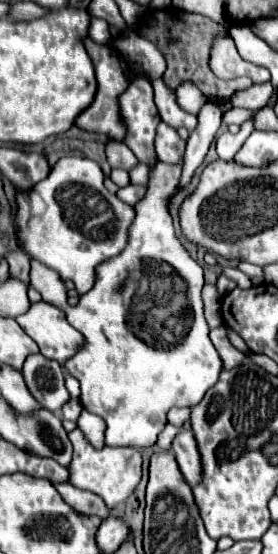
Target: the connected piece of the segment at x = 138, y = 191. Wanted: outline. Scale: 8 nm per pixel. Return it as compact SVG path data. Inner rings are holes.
M127 185L127 187L123 187L123 189L119 189L119 193L117 193L117 197L121 199L121 201L125 201L125 203L129 203L129 205L135 205L137 201L141 201L141 197L145 195L145 187L141 187L141 185Z

